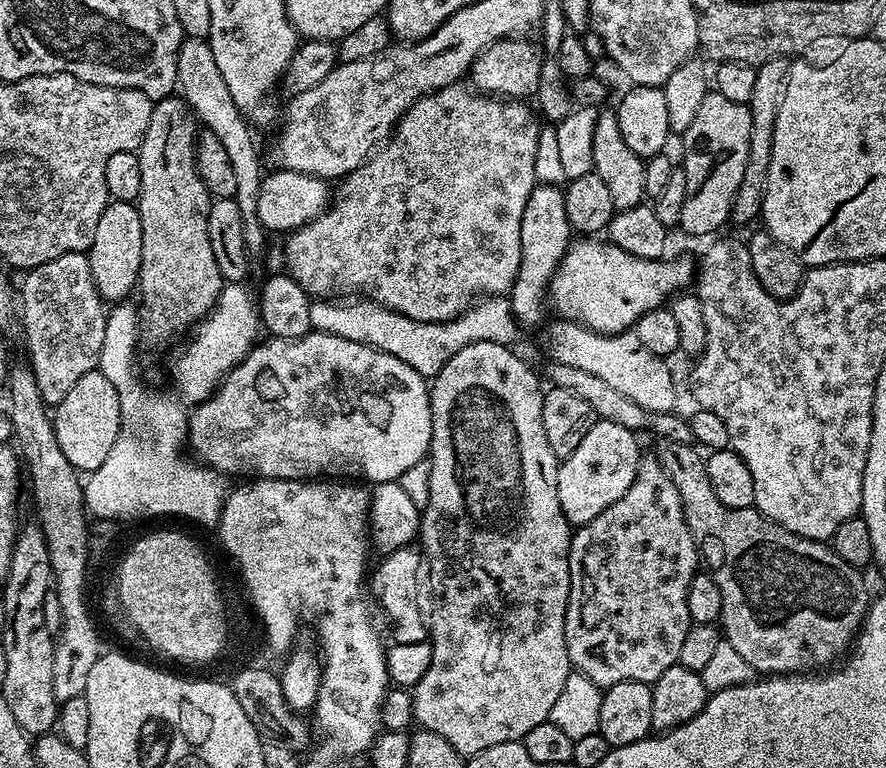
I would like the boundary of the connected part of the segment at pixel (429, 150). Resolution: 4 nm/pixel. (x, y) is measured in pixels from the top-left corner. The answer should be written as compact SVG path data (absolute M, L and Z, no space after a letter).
M464 82L437 88L435 92L419 96L400 117L391 136L365 160L362 166L358 166L358 170L343 177L335 185L334 199L328 208L287 237L289 240L284 244L284 260L288 263L287 275L293 276L313 298L340 298L343 297L340 296L343 292L352 292L348 294L373 300L375 304L380 304L391 312L427 324L441 324L458 318L481 298L511 293L522 258L522 210L526 210L526 198L530 198L538 183L534 160L541 125L532 124L532 112L528 106L523 100L485 96Z

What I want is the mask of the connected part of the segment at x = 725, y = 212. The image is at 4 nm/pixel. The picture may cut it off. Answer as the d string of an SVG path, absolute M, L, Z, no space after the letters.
M715 90L709 91L694 114L694 122L682 134L686 174L686 202L682 202L682 218L679 231L692 236L708 236L716 232L732 215L732 200L742 186L746 174L746 162L750 154L750 110L748 105L730 102Z

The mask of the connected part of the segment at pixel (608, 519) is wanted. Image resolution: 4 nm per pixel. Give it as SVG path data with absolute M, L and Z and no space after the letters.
M648 454L641 459L638 470L634 474L634 482L630 482L630 488L612 506L606 506L606 510L602 510L598 518L590 518L590 522L579 525L573 531L568 561L570 562L570 598L566 606L564 633L566 634L566 650L573 669L586 674L586 678L590 678L590 682L594 682L601 690L623 680L633 680L651 686L665 670L670 670L670 666L674 666L680 659L686 630L693 623L690 618L690 606L686 606L686 594L690 590L690 582L698 571L698 549L686 526L682 498L678 498L678 490L674 487L674 482L670 482L670 474L666 474L666 470L655 455Z

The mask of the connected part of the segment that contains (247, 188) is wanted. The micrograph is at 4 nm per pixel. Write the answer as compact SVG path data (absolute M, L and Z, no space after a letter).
M187 37L179 50L178 70L176 71L177 87L181 92L182 98L186 104L193 110L196 118L212 132L222 146L226 149L226 154L230 155L230 163L233 164L233 171L237 177L237 189L235 190L235 199L238 202L238 208L241 211L242 220L250 220L250 218L259 219L257 214L258 194L261 182L264 177L264 169L260 166L260 158L258 150L254 142L254 138L244 116L234 104L234 98L227 89L226 82L223 81L222 74L219 73L219 67L215 64L214 54L208 42L201 37Z

